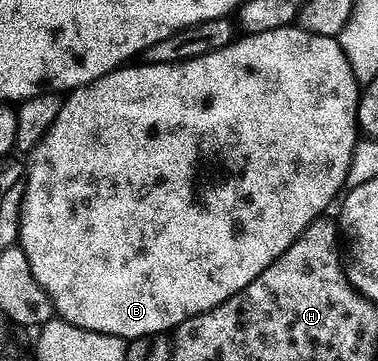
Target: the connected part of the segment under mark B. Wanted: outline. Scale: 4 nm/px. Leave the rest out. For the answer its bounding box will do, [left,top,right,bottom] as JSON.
[17,26,361,342]

